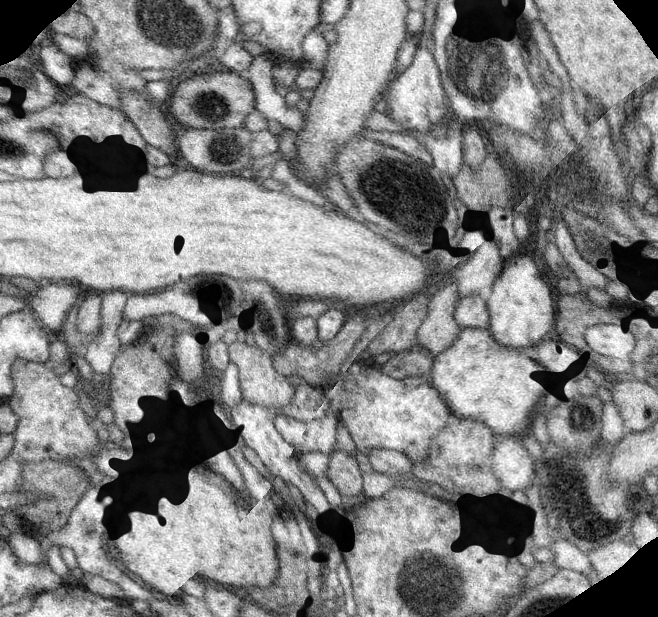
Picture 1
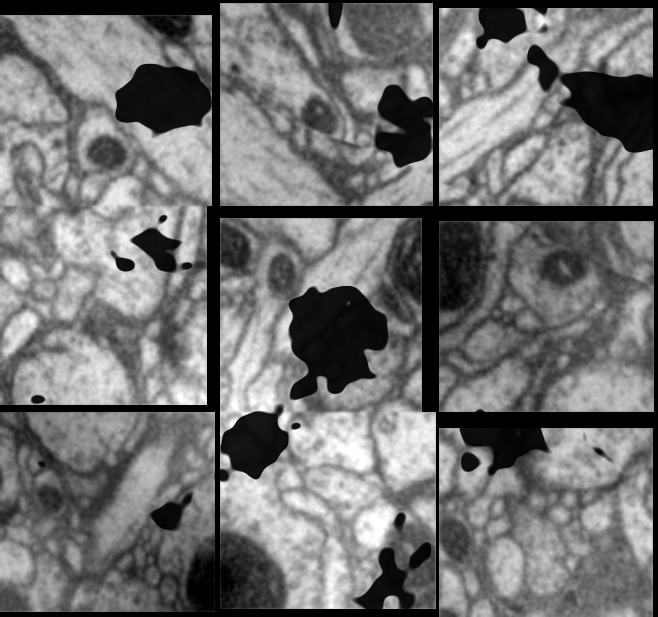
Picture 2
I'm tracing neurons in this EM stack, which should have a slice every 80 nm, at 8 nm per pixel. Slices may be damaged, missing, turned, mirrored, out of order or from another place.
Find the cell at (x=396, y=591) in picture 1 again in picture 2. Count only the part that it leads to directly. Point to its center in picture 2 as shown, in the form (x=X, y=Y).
(x=241, y=564)

